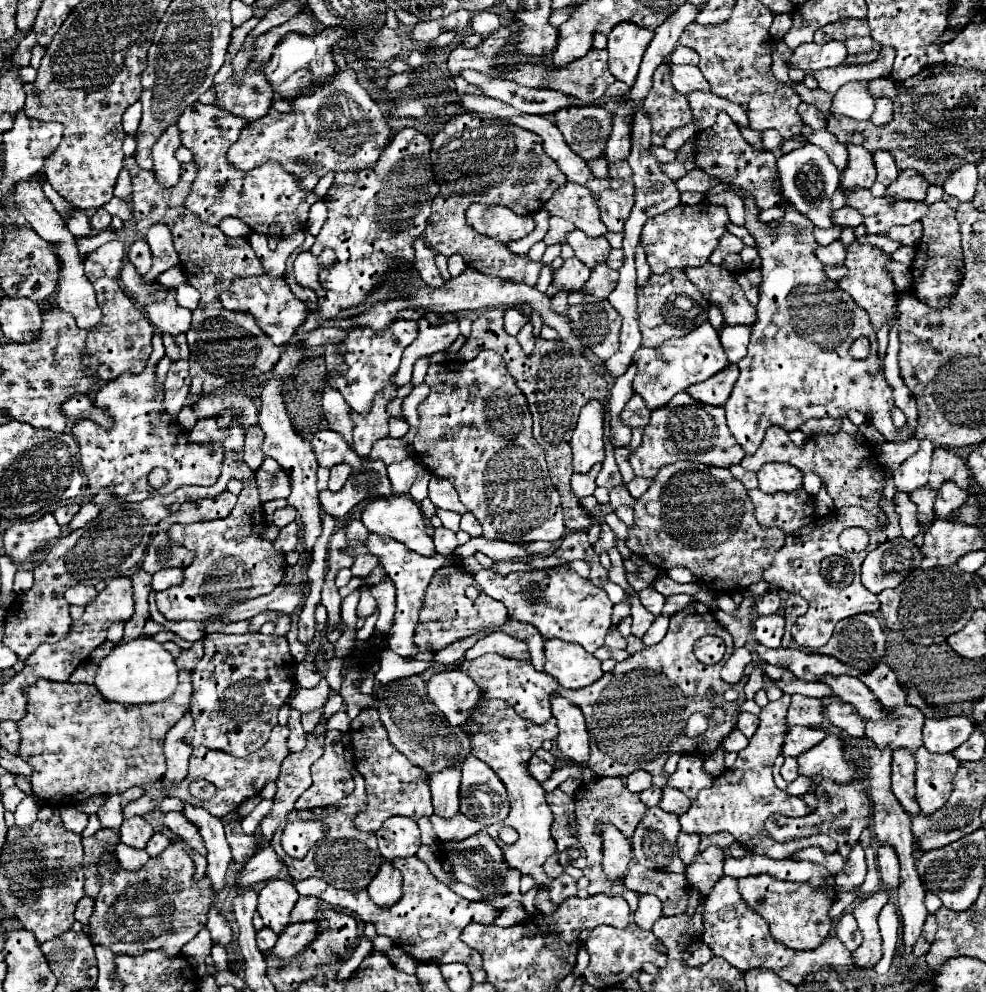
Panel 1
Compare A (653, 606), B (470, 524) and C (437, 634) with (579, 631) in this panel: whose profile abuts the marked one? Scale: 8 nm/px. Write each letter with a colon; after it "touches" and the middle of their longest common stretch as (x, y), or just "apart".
A: apart
B: apart
C: touches (498, 601)

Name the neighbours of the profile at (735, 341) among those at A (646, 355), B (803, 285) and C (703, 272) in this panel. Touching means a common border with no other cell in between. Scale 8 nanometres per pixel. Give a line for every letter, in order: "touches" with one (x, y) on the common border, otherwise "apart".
A: touches (722, 348)
B: touches (747, 345)
C: touches (738, 324)

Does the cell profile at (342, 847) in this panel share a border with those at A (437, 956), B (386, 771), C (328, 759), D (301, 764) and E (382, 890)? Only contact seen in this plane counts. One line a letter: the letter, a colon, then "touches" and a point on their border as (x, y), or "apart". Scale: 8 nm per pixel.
A: touches (329, 884)
B: touches (365, 803)
C: touches (347, 795)
D: touches (277, 828)
E: touches (375, 875)

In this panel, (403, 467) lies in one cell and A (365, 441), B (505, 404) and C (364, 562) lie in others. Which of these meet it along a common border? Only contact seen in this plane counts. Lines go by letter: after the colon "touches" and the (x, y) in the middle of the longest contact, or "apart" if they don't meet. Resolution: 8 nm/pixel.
A: apart
B: touches (419, 460)
C: apart

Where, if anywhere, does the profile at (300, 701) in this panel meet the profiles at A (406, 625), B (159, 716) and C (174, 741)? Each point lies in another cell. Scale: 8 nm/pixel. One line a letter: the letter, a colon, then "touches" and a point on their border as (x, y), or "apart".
A: apart
B: apart
C: apart

